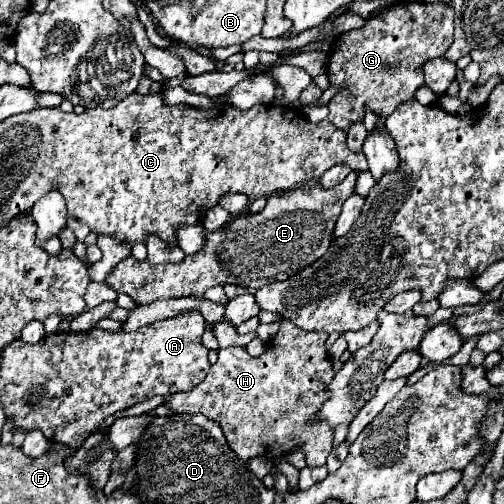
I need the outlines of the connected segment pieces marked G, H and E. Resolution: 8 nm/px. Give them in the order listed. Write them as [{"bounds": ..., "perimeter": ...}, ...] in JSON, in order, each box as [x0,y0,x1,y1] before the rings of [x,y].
[{"bounds":[327,2,455,132],"perimeter":[[[397,2],[383,10],[383,14],[375,14],[367,18],[363,28],[343,32],[335,38],[329,52],[327,78],[331,86],[341,86],[339,92],[329,102],[327,120],[337,128],[347,132],[353,124],[361,124],[365,110],[371,108],[377,116],[387,118],[389,112],[395,112],[397,106],[413,100],[415,92],[425,84],[423,80],[423,64],[443,56],[453,44],[455,30],[455,8],[451,4],[425,4],[425,2]]]},{"bounds":[163,320,335,466],"perimeter":[[[289,320],[279,322],[279,332],[273,336],[267,352],[251,358],[245,348],[221,348],[217,362],[193,392],[177,392],[163,396],[165,406],[173,412],[199,412],[217,420],[231,450],[247,460],[251,456],[279,458],[291,448],[301,448],[307,466],[325,466],[331,452],[333,430],[329,426],[307,424],[327,400],[325,388],[333,380],[335,370],[325,350],[327,334],[305,332]]]},{"bounds":[105,172,357,304],"perimeter":[[[349,172],[349,176],[331,190],[309,184],[291,192],[273,194],[267,198],[263,212],[241,214],[215,232],[205,230],[207,246],[193,256],[185,256],[181,264],[165,262],[149,266],[147,262],[139,264],[129,256],[117,264],[105,282],[117,292],[129,294],[137,304],[151,304],[161,298],[203,296],[211,286],[237,284],[257,290],[275,280],[287,280],[327,252],[333,240],[335,220],[343,202],[355,192],[355,184],[357,172]]]}]

